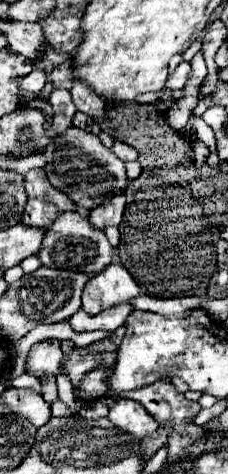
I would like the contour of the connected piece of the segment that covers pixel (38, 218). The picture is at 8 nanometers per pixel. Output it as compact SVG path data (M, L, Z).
M44 169L28 171L24 177L24 187L28 193L26 211L22 215L24 225L48 229L60 213L76 211L76 205L70 201L70 197L46 181Z

